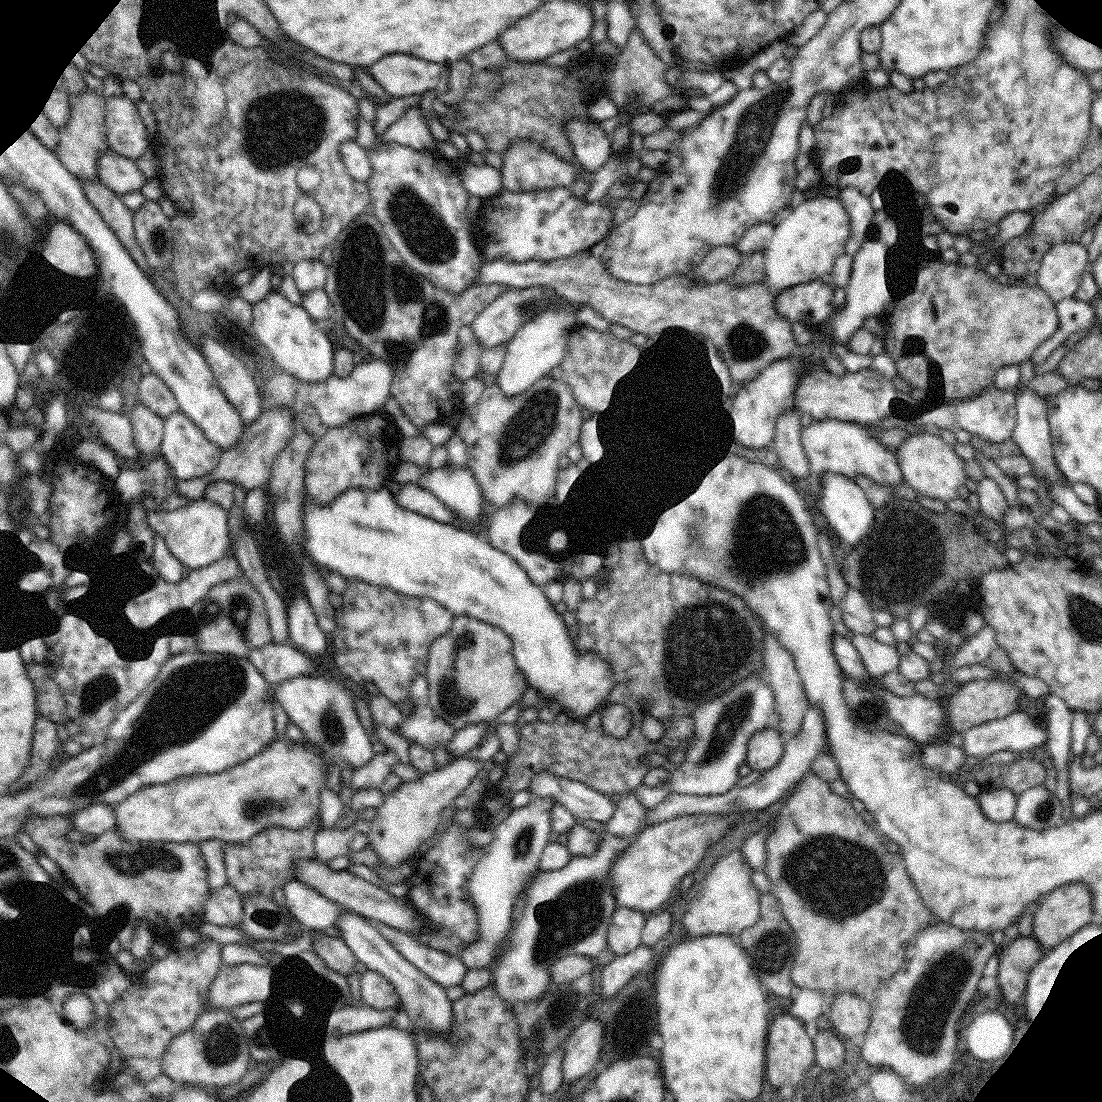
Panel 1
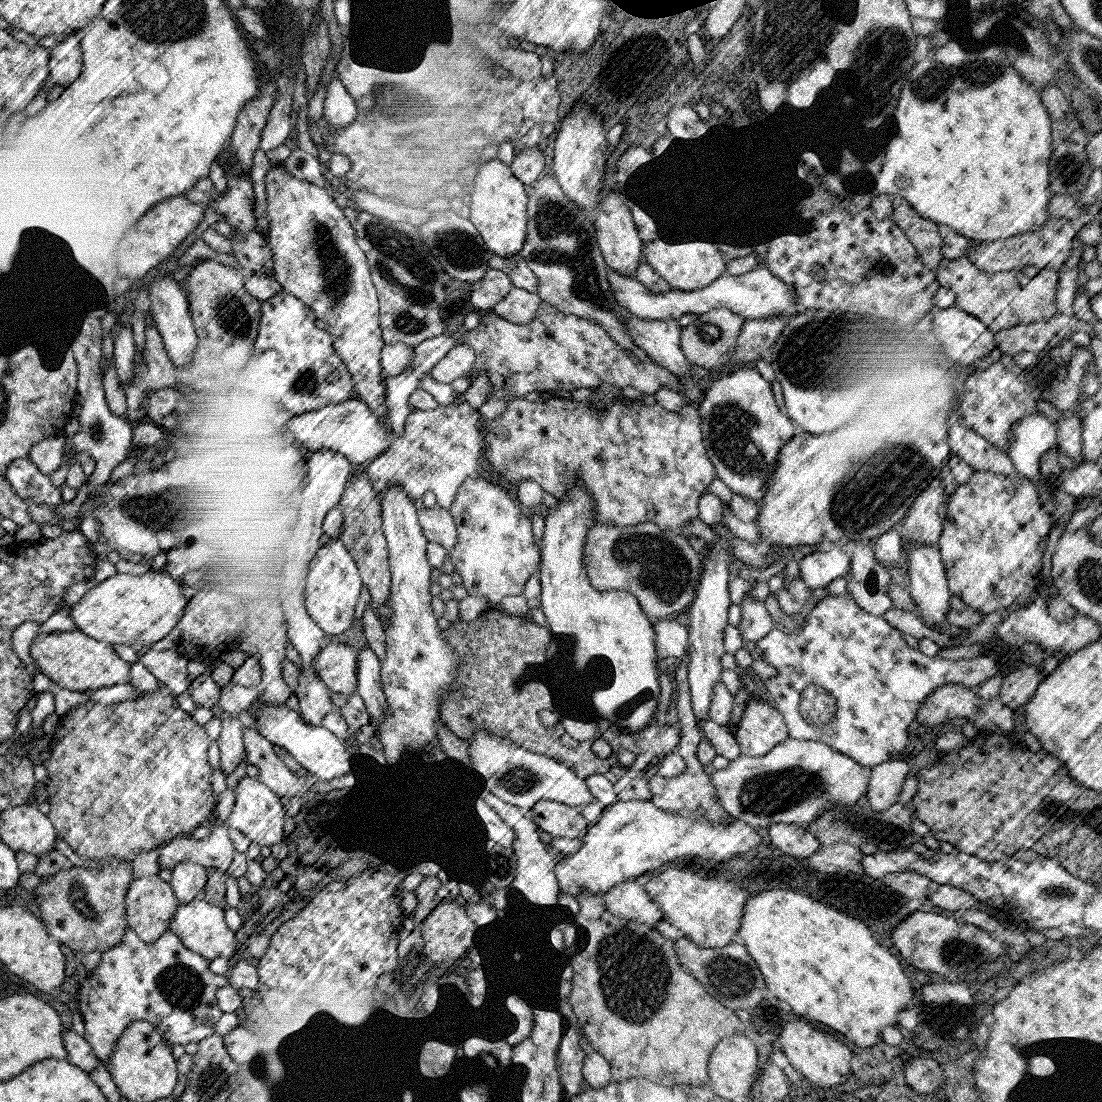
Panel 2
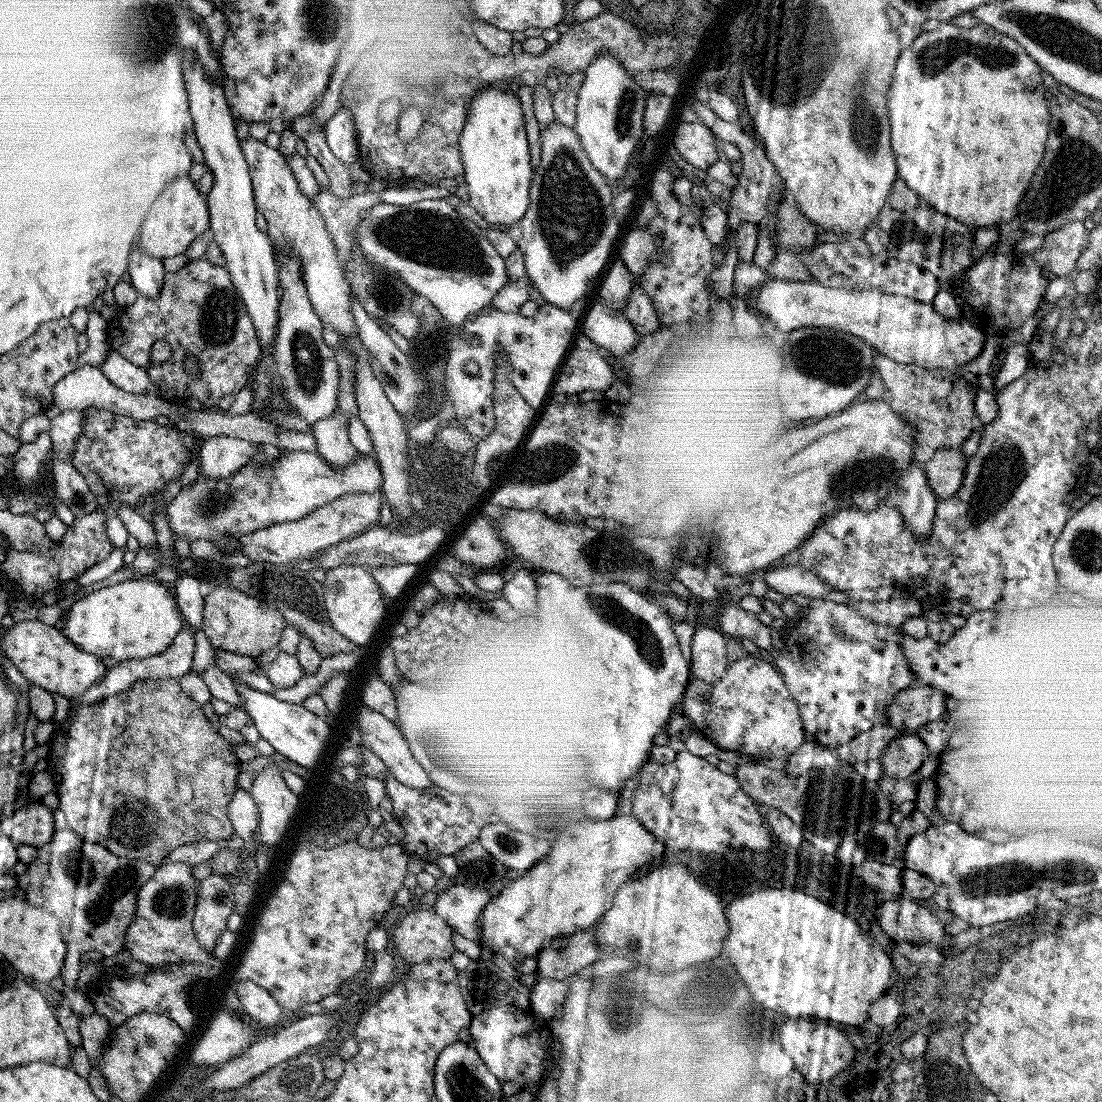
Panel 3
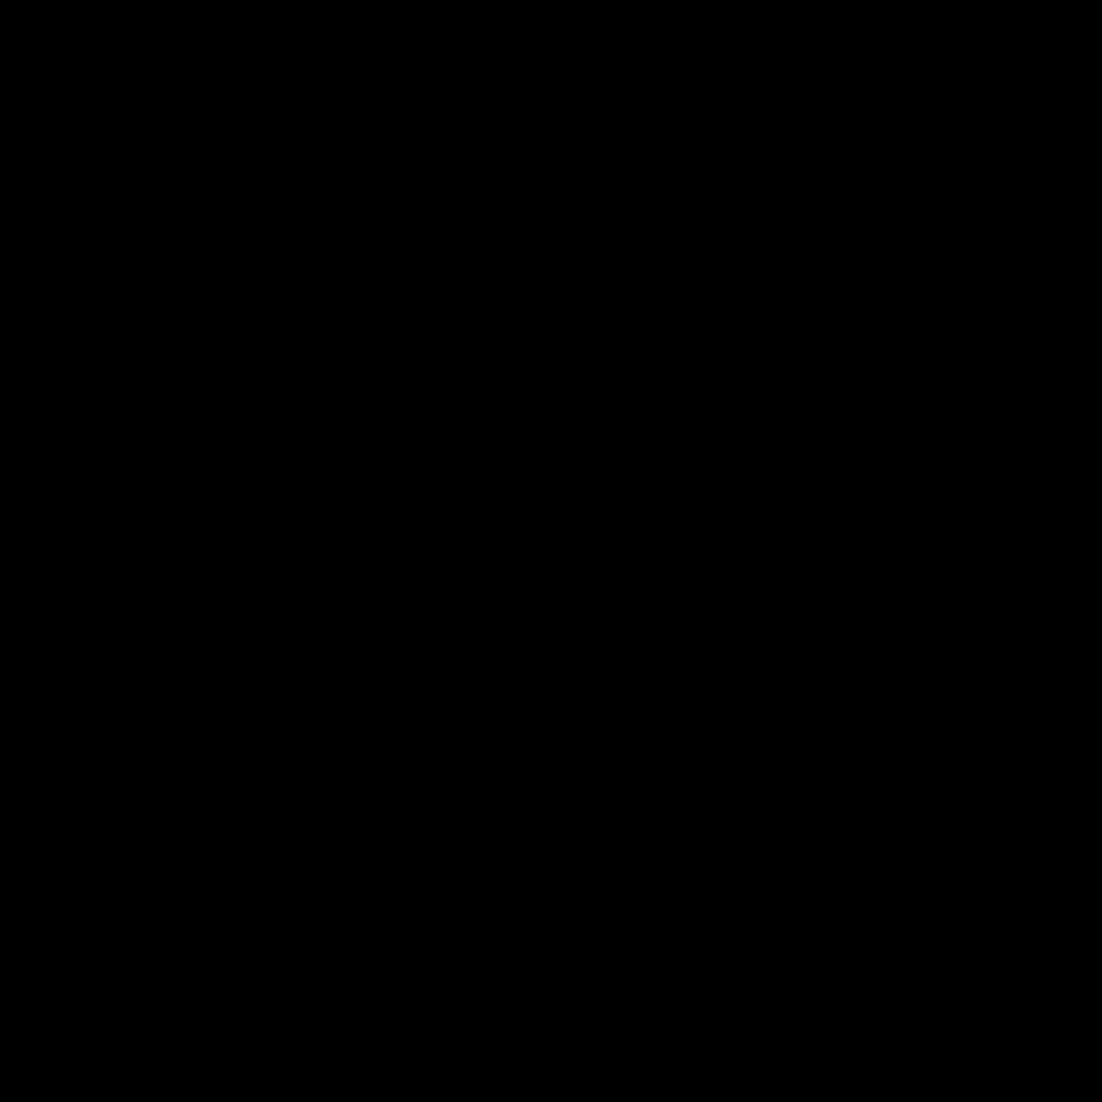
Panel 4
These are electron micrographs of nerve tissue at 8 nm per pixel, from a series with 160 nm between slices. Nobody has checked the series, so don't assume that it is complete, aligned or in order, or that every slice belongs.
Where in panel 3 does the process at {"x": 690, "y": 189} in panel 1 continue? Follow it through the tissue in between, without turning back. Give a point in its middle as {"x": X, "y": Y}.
{"x": 254, "y": 498}

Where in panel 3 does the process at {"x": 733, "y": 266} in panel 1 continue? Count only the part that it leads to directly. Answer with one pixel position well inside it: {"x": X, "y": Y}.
{"x": 349, "y": 516}

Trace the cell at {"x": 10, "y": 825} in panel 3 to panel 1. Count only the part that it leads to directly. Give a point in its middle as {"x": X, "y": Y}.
{"x": 1065, "y": 264}

